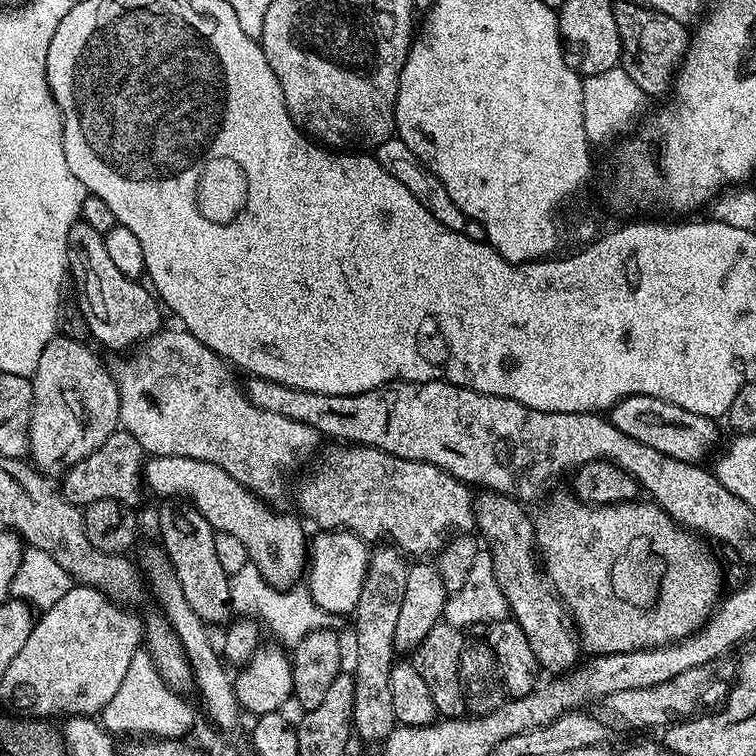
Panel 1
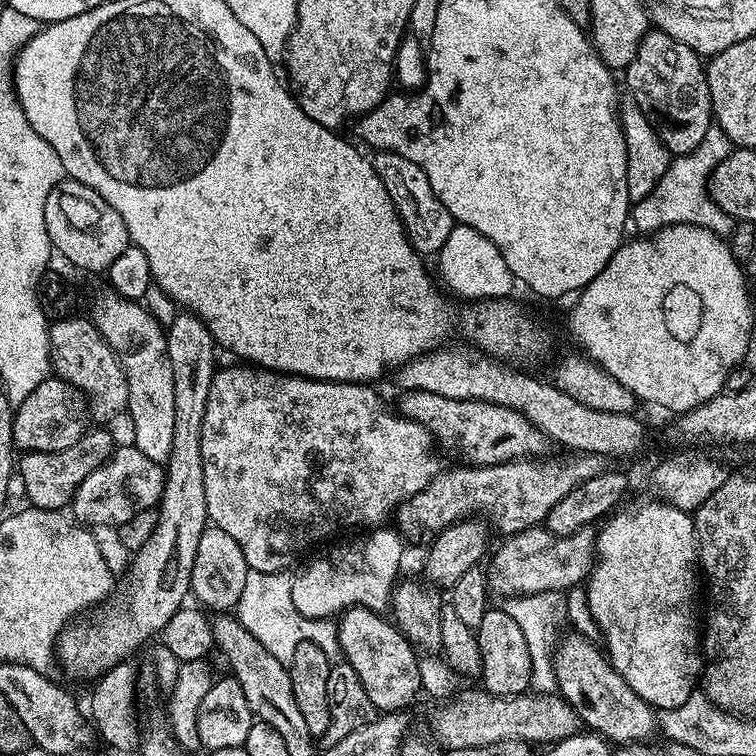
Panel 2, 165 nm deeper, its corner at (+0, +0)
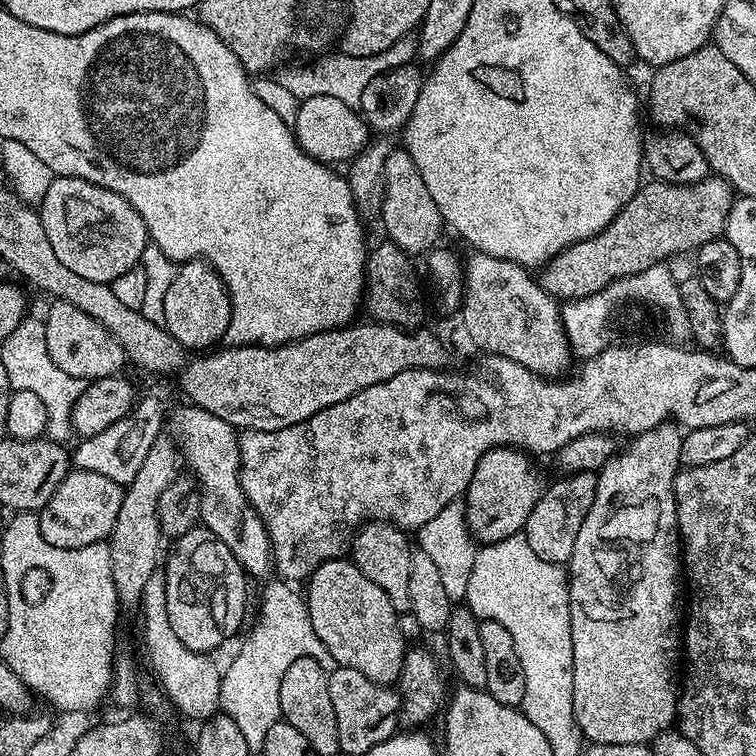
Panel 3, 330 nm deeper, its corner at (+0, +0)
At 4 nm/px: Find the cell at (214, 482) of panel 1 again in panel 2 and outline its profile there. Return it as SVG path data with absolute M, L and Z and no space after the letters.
M135 446L117 447L112 457L105 464L98 466L78 486L70 501L71 515L76 515L75 523L80 526L101 524L104 528L115 529L121 524L130 522L134 514L147 508L155 509L160 503L160 495L164 492L165 469L155 464L142 450Z

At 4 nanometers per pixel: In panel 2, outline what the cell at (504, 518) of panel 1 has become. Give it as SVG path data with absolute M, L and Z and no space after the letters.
M570 634L559 641L552 661L559 695L575 710L585 729L599 734L616 746L648 742L657 735L657 709L638 698L595 643L582 635Z

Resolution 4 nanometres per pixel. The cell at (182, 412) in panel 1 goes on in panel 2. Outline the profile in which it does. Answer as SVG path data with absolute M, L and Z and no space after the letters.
M240 366L244 368L224 368L221 367L216 375L212 378L210 386L210 394L206 402L206 412L202 418L202 462L204 463L204 497L206 498L206 506L208 507L209 521L215 527L226 530L226 534L230 534L230 538L234 538L234 542L238 542L238 546L242 549L242 558L246 558L249 569L253 572L282 572L291 569L293 565L301 559L300 555L307 550L311 544L316 544L319 540L324 540L327 536L332 536L335 532L340 532L343 528L358 528L354 530L371 530L385 523L384 519L391 517L396 509L400 507L404 501L408 500L414 494L418 494L422 489L429 484L433 478L442 470L442 464L436 457L434 441L432 435L422 427L417 420L410 420L406 416L400 415L399 411L390 409L384 405L384 400L375 392L375 387L369 386L367 383L361 382L358 384L339 384L337 380L306 380L299 376L290 376L287 374L275 374L268 370L257 370L252 366Z

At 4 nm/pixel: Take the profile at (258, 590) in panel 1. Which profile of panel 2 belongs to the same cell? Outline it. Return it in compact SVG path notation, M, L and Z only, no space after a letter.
M287 571L253 572L246 574L246 586L242 586L242 598L235 606L234 615L251 636L256 638L278 662L287 665L294 658L294 646L298 642L314 642L333 662L341 659L340 643L336 637L336 624L331 619L303 617L294 608L290 598L292 577Z

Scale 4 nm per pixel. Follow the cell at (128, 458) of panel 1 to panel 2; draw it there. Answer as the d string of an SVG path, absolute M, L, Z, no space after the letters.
M96 426L85 431L84 436L70 450L57 452L24 452L18 460L18 484L24 487L28 495L27 503L34 508L60 510L71 501L73 494L78 490L80 483L98 466L102 466L112 457L114 443L107 427Z

